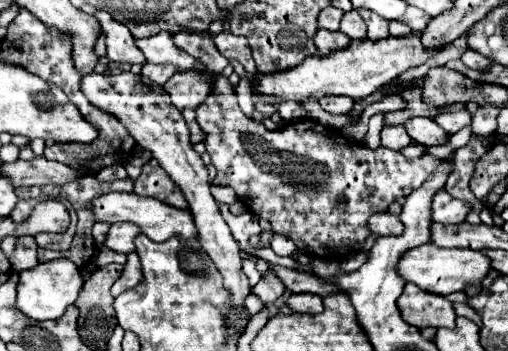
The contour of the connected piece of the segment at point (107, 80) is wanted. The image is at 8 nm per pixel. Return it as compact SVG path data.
M91 72L89 76L81 78L81 92L87 96L87 100L95 108L115 116L127 128L127 132L135 138L135 142L141 148L149 150L153 154L153 158L167 170L167 174L173 178L173 182L181 188L185 200L191 206L191 214L193 214L195 226L199 230L201 248L215 262L217 270L223 276L225 290L229 290L233 296L233 312L229 312L229 334L233 334L233 332L243 334L245 326L249 322L249 314L243 308L243 302L249 296L251 286L247 282L247 276L243 274L241 248L235 242L227 222L223 220L223 216L219 212L219 204L215 202L215 198L209 192L207 168L201 162L199 154L191 148L189 128L187 128L181 112L169 100L169 94L163 88L155 88L155 90L149 88L149 82L133 72L109 74L109 76Z

